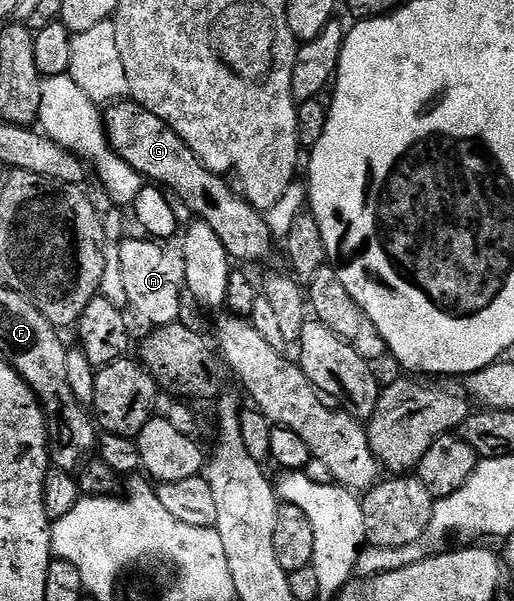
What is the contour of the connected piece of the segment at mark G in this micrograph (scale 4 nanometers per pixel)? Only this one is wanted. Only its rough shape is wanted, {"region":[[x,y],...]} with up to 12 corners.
{"region":[[133,98],[105,109],[114,153],[184,202],[231,261],[276,240],[263,213]]}

